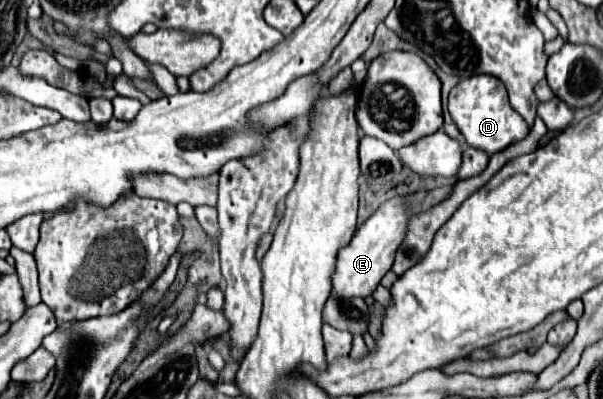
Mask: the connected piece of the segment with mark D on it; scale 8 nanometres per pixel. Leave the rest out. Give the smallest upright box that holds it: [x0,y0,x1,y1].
[449,76,529,154]

